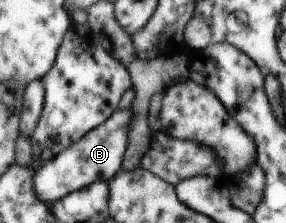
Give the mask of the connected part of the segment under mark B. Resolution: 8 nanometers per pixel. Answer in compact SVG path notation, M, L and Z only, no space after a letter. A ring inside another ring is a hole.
M131 108L117 110L109 120L105 120L103 124L90 130L69 148L44 162L42 167L35 171L33 177L34 189L39 200L51 206L73 191L81 190L97 181L108 182L112 176L115 176L122 168L124 154L128 147L131 116L133 116Z

